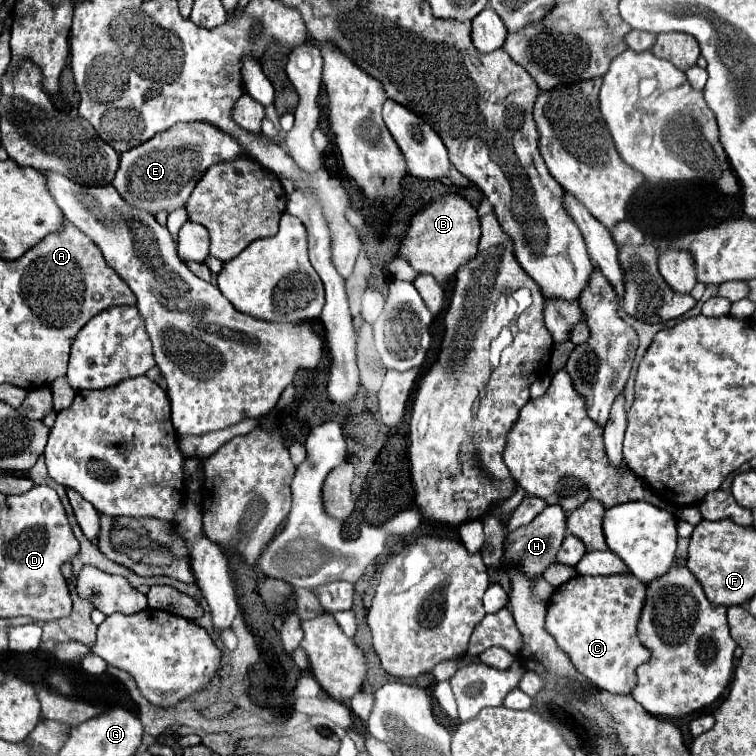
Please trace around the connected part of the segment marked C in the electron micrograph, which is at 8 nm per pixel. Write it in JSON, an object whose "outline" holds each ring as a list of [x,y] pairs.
{"outline":[[[617,573],[605,577],[577,575],[565,585],[557,587],[551,595],[545,617],[545,629],[557,641],[559,649],[567,653],[573,667],[595,687],[615,695],[629,695],[635,687],[635,669],[649,659],[649,651],[637,637],[637,623],[645,605],[645,597],[647,587],[643,587],[643,583],[639,583],[631,573]]]}

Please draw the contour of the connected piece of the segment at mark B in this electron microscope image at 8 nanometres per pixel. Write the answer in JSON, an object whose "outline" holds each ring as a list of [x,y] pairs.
{"outline":[[[443,195],[413,217],[407,235],[401,241],[397,257],[409,261],[417,275],[433,275],[435,281],[443,285],[457,275],[459,267],[467,265],[467,261],[471,261],[477,255],[477,241],[479,217],[475,207],[471,207],[459,195]]]}

